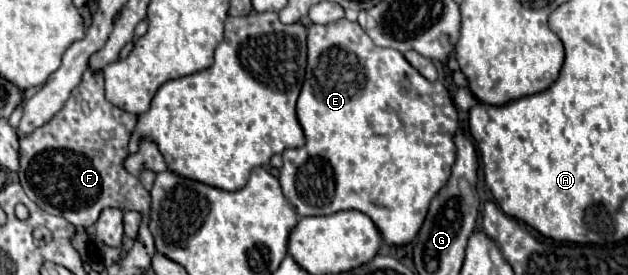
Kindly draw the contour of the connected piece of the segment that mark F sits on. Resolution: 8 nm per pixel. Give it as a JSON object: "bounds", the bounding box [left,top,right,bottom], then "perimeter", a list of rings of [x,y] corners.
{"bounds":[19,69,149,227],"perimeter":[[[87,69],[63,109],[41,129],[19,139],[19,181],[23,191],[43,211],[59,215],[75,227],[91,227],[107,207],[149,211],[149,191],[125,169],[127,143],[135,125],[135,113],[127,113],[105,99],[103,75]]]}

